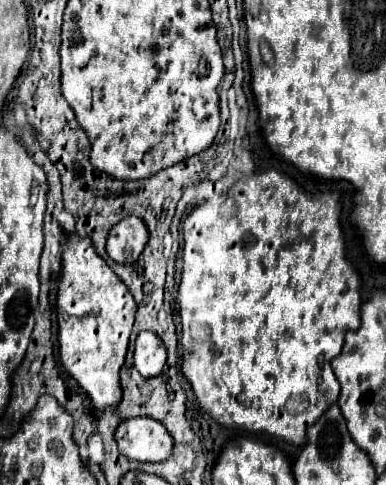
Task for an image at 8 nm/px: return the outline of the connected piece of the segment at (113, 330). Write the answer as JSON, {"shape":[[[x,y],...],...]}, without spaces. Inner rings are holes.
{"shape":[[[77,232],[63,234],[61,238],[63,254],[61,254],[61,276],[59,276],[59,292],[57,292],[57,320],[59,320],[59,350],[63,368],[79,382],[79,386],[89,394],[93,408],[97,412],[107,406],[115,406],[121,398],[119,370],[125,362],[127,344],[131,326],[137,312],[137,302],[129,288],[117,278],[117,274],[105,264],[105,260],[95,252],[95,246],[89,236],[79,236]]]}

